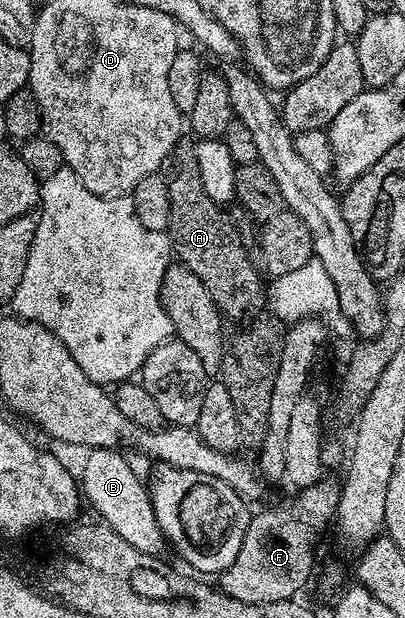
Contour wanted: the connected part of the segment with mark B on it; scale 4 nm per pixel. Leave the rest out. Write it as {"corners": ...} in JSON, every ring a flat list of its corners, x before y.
{"corners":[[93,447,84,454,87,456,83,459,82,494,86,502,88,499,99,510,98,518,118,535,125,537,129,545,158,556,162,547,165,547,165,540,153,513,151,496,144,480,139,479,130,468,128,456,121,452,113,447]]}

